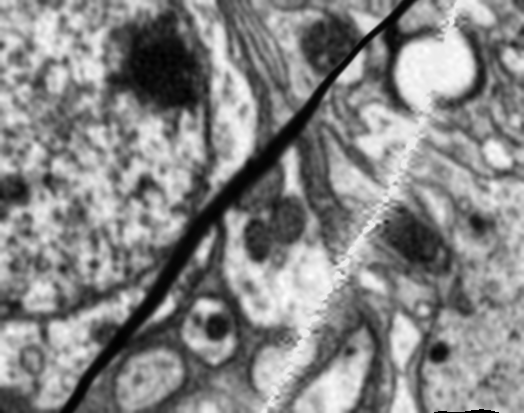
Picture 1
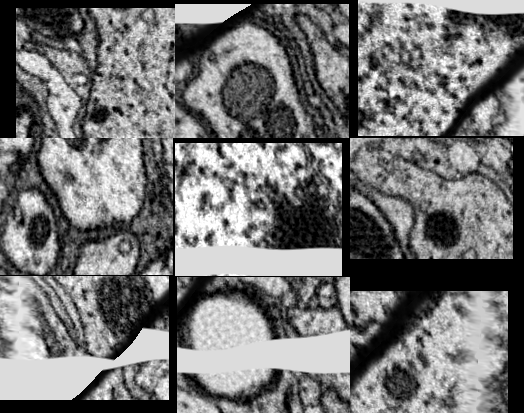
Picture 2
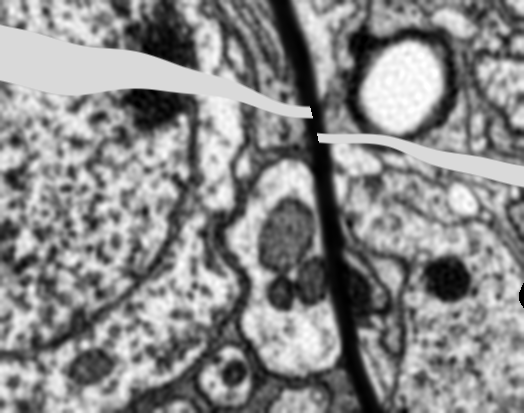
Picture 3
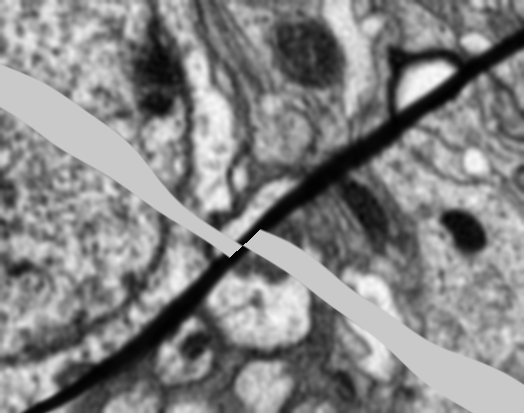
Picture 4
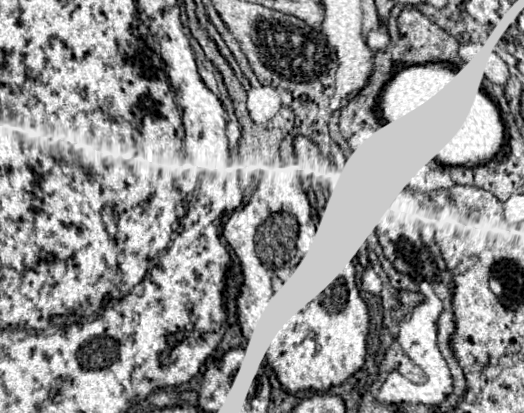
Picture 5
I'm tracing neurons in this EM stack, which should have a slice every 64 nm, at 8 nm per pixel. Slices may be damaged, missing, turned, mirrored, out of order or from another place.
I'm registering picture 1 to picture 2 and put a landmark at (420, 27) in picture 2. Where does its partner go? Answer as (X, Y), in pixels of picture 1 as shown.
(79, 94)

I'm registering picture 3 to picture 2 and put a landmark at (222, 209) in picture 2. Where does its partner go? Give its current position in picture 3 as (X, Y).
(73, 30)

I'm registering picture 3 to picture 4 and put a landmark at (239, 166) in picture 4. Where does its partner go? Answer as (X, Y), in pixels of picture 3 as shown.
(241, 157)

